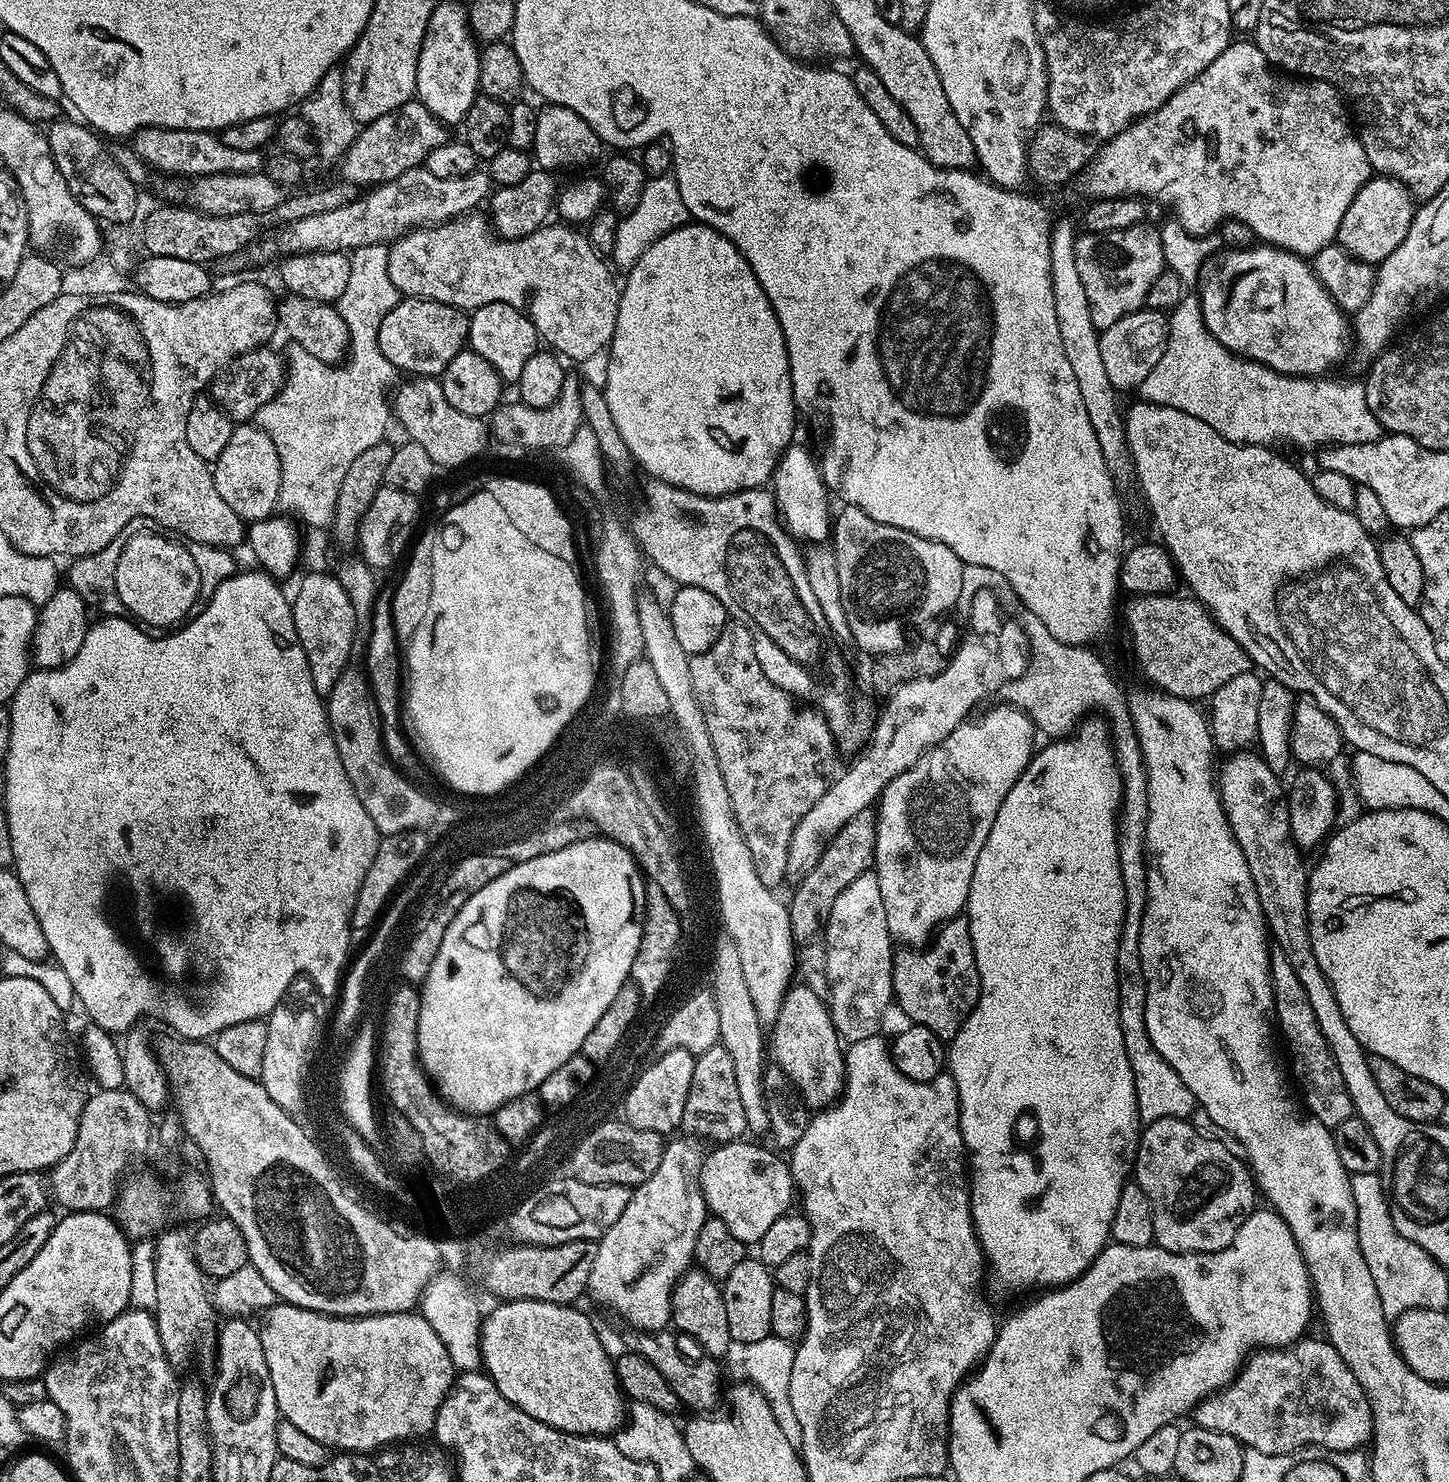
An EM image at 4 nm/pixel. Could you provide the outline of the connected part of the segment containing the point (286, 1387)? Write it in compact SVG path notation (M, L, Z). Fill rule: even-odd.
M277 1303L266 1312L264 1328L259 1329L262 1342L262 1354L266 1354L266 1366L270 1366L270 1382L274 1382L274 1398L278 1398L278 1410L281 1417L290 1421L298 1430L310 1434L314 1442L324 1445L328 1450L339 1450L344 1454L372 1454L389 1446L399 1445L401 1442L412 1442L415 1436L424 1436L436 1427L436 1415L442 1402L452 1390L453 1383L458 1375L452 1365L450 1354L446 1346L434 1332L434 1327L421 1314L415 1311L395 1312L385 1316L324 1316L321 1312L311 1312L293 1304Z

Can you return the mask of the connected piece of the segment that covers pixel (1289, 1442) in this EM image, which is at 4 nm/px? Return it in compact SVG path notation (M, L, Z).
M1301 1338L1286 1348L1251 1353L1224 1389L1212 1393L1192 1409L1191 1423L1197 1428L1230 1434L1244 1448L1275 1456L1292 1456L1299 1448L1325 1448L1331 1454L1363 1449L1372 1438L1372 1411L1362 1386L1358 1386L1358 1378L1354 1378L1350 1366L1342 1362L1338 1350L1327 1339L1308 1339Z

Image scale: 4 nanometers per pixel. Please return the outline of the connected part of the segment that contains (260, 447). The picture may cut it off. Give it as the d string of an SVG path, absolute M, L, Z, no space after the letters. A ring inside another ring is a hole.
M240 422L226 442L226 450L211 465L214 486L222 494L222 502L234 510L245 522L266 520L277 511L279 502L279 483L282 469L279 466L278 451L270 434L256 427L252 422Z

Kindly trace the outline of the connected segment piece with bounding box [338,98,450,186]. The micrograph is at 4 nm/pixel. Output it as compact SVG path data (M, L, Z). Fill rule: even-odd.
M413 98L408 103L396 108L382 118L363 125L356 135L356 141L350 150L338 161L338 174L341 181L348 181L357 186L377 186L386 184L406 170L423 165L430 150L436 150L450 138L449 129L419 99Z

